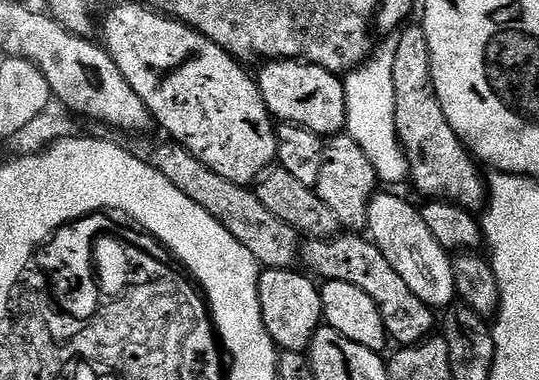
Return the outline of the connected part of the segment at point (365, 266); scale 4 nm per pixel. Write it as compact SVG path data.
M337 235L308 239L302 245L302 261L303 257L305 263L309 265L307 268L317 278L324 281L354 283L354 287L362 287L362 291L366 291L366 295L370 295L370 299L378 303L378 311L382 311L388 336L397 346L417 345L419 341L433 336L435 329L432 328L435 325L437 328L438 325L438 317L432 314L435 313L433 306L418 299L418 295L414 295L414 291L406 287L406 279L402 279L402 275L398 275L398 271L390 267L386 255L382 255L379 247L367 236Z

